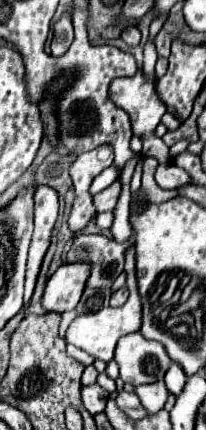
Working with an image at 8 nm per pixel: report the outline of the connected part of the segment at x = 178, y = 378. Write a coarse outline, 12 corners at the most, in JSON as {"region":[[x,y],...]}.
{"region":[[172,362],[164,382],[174,396],[182,392],[186,374]]}

